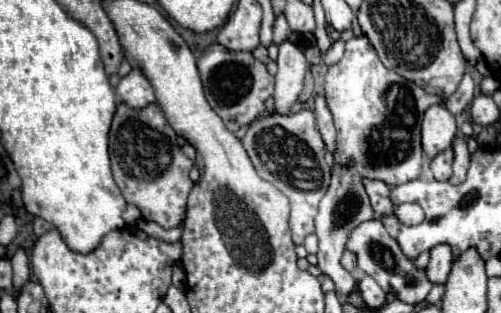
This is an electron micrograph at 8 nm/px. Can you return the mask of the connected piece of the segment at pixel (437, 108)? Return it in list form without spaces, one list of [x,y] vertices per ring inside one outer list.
[[[432,105],[424,113],[424,121],[422,121],[422,147],[424,147],[424,153],[430,159],[436,157],[440,151],[450,147],[454,135],[456,135],[454,115],[442,105]]]

